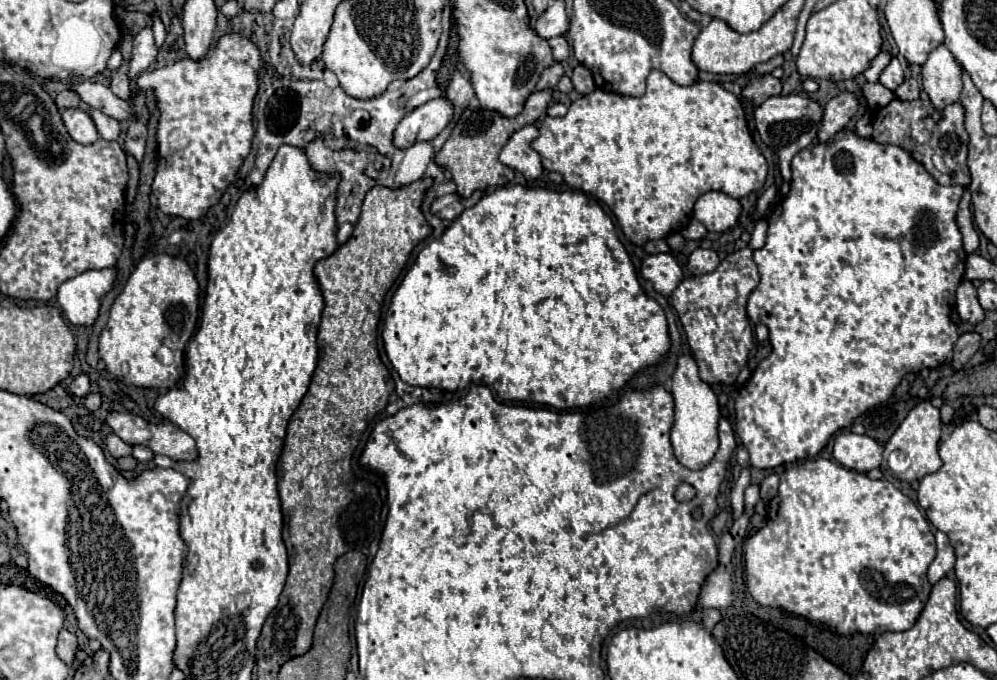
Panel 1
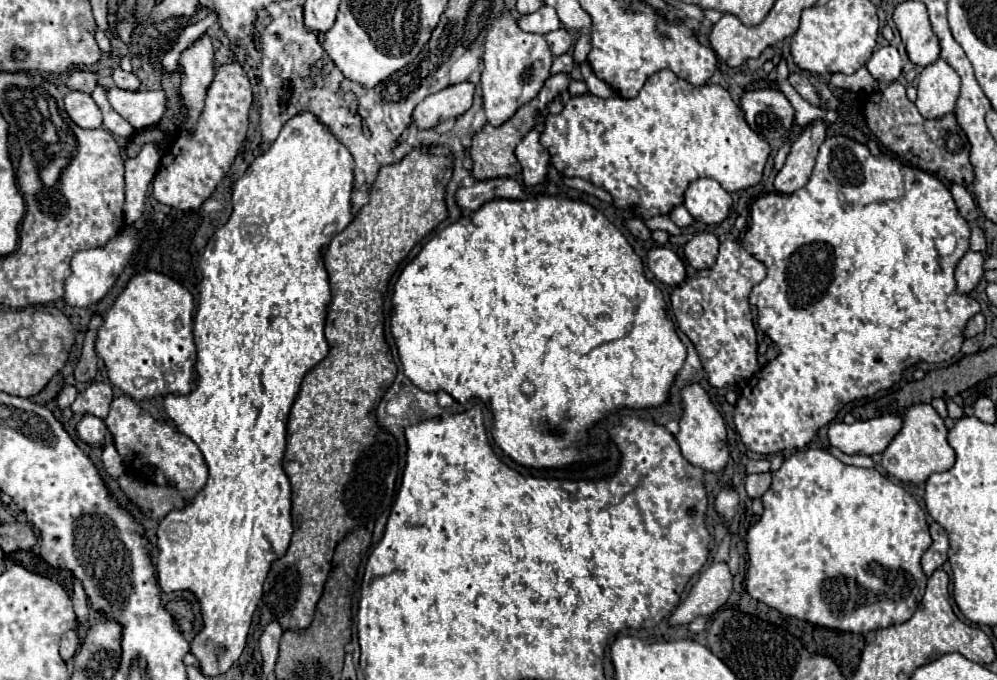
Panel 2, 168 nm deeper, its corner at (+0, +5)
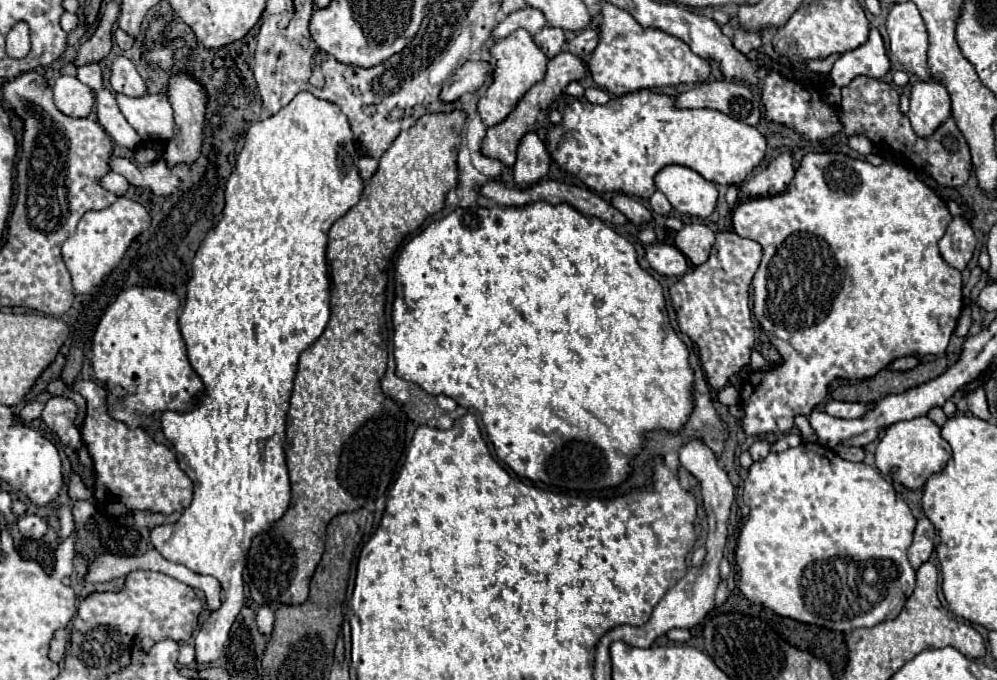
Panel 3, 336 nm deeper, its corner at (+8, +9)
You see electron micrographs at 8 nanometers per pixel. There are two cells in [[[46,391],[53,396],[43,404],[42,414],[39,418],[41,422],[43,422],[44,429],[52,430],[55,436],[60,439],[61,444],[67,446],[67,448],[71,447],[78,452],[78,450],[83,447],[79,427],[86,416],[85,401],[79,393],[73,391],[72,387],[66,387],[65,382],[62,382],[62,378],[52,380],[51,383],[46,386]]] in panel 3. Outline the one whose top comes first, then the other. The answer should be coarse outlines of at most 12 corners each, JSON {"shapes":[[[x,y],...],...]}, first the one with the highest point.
{"shapes":[[[62,378],[52,380],[46,391],[53,397],[74,401],[77,407],[74,426],[86,416],[86,403]],[[52,396],[39,419],[61,444],[78,452],[74,401]]]}

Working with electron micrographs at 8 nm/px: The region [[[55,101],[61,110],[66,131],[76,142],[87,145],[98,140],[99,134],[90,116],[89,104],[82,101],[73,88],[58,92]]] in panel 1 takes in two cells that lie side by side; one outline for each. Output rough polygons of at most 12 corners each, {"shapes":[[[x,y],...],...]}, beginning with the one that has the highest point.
{"shapes":[[[64,89],[55,98],[59,110],[79,108],[89,111],[74,89]],[[61,110],[66,131],[76,142],[98,140],[89,111]]]}

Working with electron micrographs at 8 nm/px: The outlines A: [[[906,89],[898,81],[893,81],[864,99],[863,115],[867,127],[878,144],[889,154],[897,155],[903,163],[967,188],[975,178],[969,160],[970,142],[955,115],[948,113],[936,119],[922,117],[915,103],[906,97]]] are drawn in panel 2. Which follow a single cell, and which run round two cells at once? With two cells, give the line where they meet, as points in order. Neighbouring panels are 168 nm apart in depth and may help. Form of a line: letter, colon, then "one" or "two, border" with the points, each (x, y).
A: one

